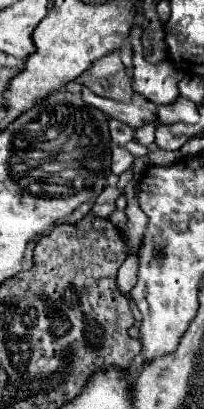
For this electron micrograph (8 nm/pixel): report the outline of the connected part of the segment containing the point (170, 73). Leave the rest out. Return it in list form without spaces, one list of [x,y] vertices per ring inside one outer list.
[[[139,24],[131,28],[128,40],[133,47],[133,90],[149,100],[171,104],[179,98],[177,84],[183,78],[183,70],[173,66],[173,62],[161,62],[157,66],[145,62],[141,44],[142,29]]]

